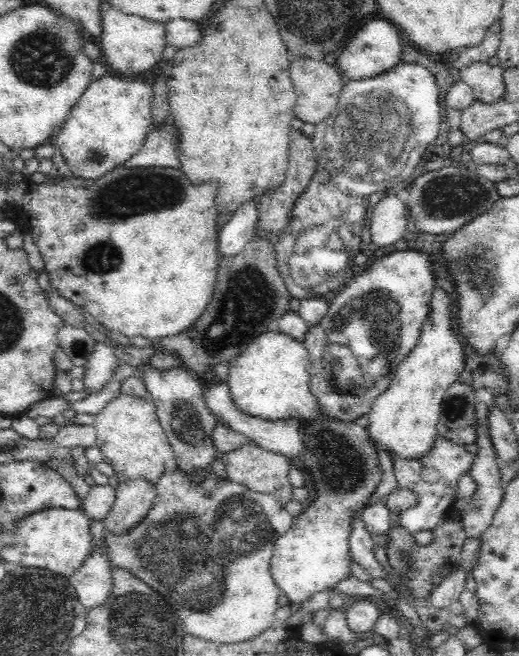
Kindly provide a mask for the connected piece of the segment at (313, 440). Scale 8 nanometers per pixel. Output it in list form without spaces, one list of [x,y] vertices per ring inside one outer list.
[[[268,330],[252,341],[228,368],[227,385],[233,405],[248,416],[262,420],[277,421],[280,419],[300,419],[302,433],[306,435],[308,448],[297,462],[304,460],[306,470],[312,476],[312,486],[316,486],[316,500],[308,512],[293,520],[292,526],[285,535],[278,537],[274,552],[269,562],[269,569],[279,592],[284,592],[291,603],[309,604],[316,592],[333,588],[335,584],[348,574],[348,534],[350,534],[350,519],[354,511],[364,510],[368,505],[370,495],[380,484],[382,472],[375,446],[369,441],[362,422],[342,424],[338,420],[329,420],[321,416],[320,405],[315,400],[314,393],[309,389],[309,356],[304,345],[294,338],[277,330]]]

